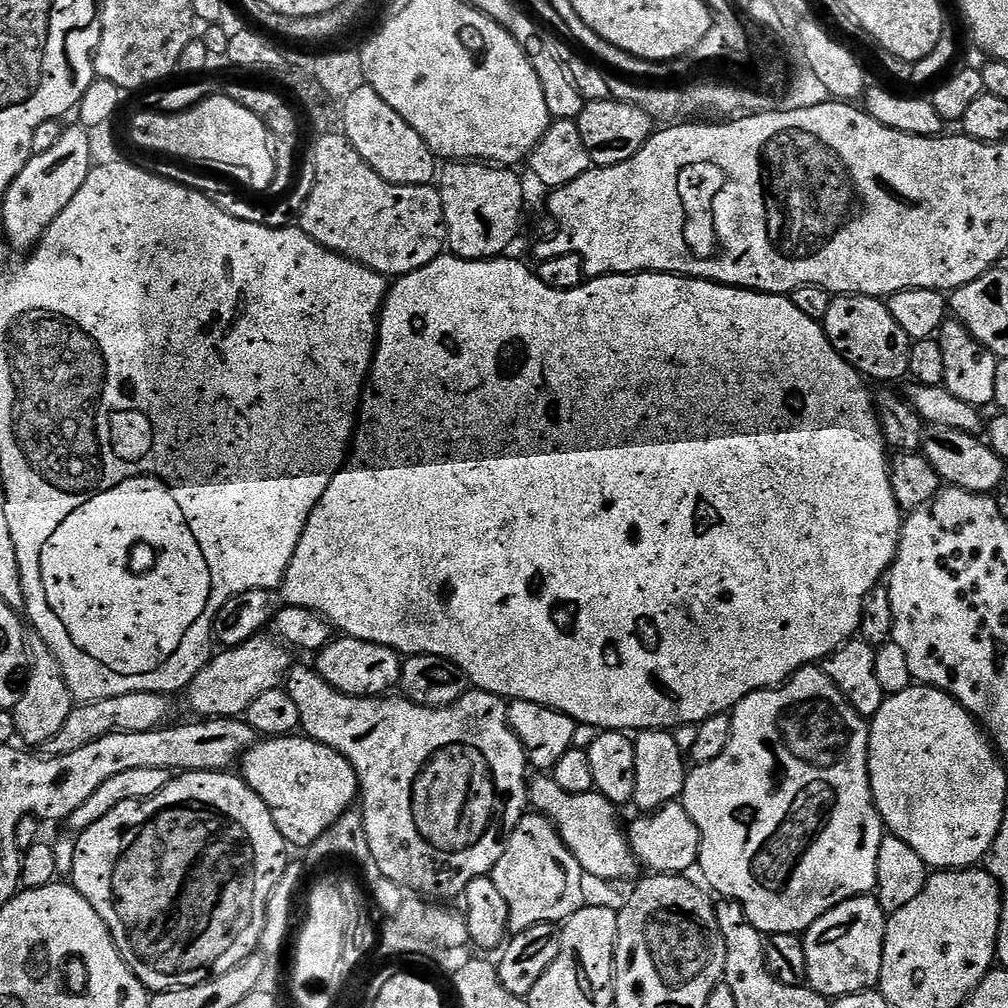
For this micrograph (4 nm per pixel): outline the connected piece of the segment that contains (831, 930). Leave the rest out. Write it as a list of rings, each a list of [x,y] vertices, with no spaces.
[[[875,895],[856,896],[831,908],[803,933],[811,991],[829,998],[875,989],[880,983],[886,914]]]

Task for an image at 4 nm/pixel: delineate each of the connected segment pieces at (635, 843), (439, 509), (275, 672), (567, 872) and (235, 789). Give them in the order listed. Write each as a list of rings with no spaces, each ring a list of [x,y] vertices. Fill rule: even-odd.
[[[673,802],[664,808],[657,808],[651,814],[644,814],[639,817],[632,825],[627,825],[626,835],[628,845],[632,848],[632,855],[636,857],[641,865],[648,867],[647,871],[652,874],[684,874],[689,870],[695,869],[700,858],[700,835],[698,826],[690,818],[690,814],[684,808],[683,803]]]
[[[441,254],[441,255],[440,255],[440,257],[438,257],[438,259],[437,259],[437,260],[435,260],[435,261],[434,261],[434,262],[430,262],[430,263],[429,263],[429,264],[427,264],[427,265],[426,265],[426,266],[422,266],[422,270],[414,270],[414,271],[413,271],[413,272],[411,272],[411,273],[410,273],[410,274],[406,274],[406,275],[405,275],[405,276],[401,276],[401,277],[399,277],[399,279],[397,279],[397,280],[396,280],[396,281],[395,281],[395,283],[393,283],[393,284],[392,284],[392,285],[391,285],[391,287],[389,287],[389,290],[388,290],[388,294],[387,294],[387,296],[385,296],[385,298],[384,298],[384,306],[383,306],[383,308],[381,308],[381,309],[380,309],[380,332],[379,332],[379,333],[378,333],[378,335],[377,335],[377,336],[376,336],[376,353],[375,353],[375,354],[374,354],[374,358],[373,358],[373,359],[372,359],[372,371],[371,371],[371,373],[370,373],[370,386],[368,386],[368,387],[365,387],[365,389],[364,389],[364,393],[362,393],[362,394],[361,394],[361,396],[360,396],[360,411],[359,411],[359,413],[358,413],[358,419],[357,419],[357,421],[356,421],[356,431],[355,431],[355,433],[354,433],[354,439],[353,439],[353,441],[352,441],[352,443],[351,443],[351,445],[350,445],[350,455],[349,455],[349,457],[348,457],[348,459],[347,459],[347,461],[346,461],[346,463],[345,463],[345,465],[344,465],[344,467],[343,467],[343,468],[341,468],[341,469],[340,469],[340,472],[339,472],[339,473],[338,473],[338,474],[334,474],[334,478],[333,478],[333,479],[332,479],[332,481],[331,481],[331,482],[330,482],[330,486],[326,486],[326,494],[322,494],[322,498],[321,498],[321,499],[320,499],[320,501],[319,501],[319,502],[318,502],[318,506],[314,506],[314,510],[313,510],[313,511],[312,511],[312,513],[311,513],[311,514],[310,514],[310,518],[309,518],[309,519],[308,519],[308,521],[307,521],[307,522],[306,522],[306,530],[302,530],[302,538],[301,538],[301,539],[300,539],[300,541],[299,541],[299,542],[298,542],[298,550],[294,550],[294,558],[293,558],[293,559],[292,559],[292,561],[291,561],[291,562],[290,562],[290,566],[289,566],[289,567],[288,567],[288,569],[287,569],[287,570],[286,570],[286,574],[285,574],[285,575],[284,575],[284,583],[283,583],[283,585],[282,585],[282,593],[283,593],[283,592],[284,592],[284,596],[285,596],[285,598],[286,598],[286,599],[288,599],[288,600],[285,600],[285,601],[287,601],[287,603],[288,603],[288,604],[289,604],[289,605],[291,605],[291,607],[294,607],[294,608],[305,608],[305,609],[306,609],[306,610],[314,610],[314,611],[315,611],[315,612],[319,612],[319,613],[320,613],[320,615],[321,615],[321,616],[323,616],[323,617],[324,617],[324,619],[325,619],[325,620],[327,620],[327,621],[328,621],[328,623],[329,623],[329,624],[331,624],[331,625],[332,625],[332,627],[333,627],[333,629],[335,629],[335,631],[336,631],[336,632],[337,632],[337,633],[340,633],[340,634],[343,634],[343,635],[344,635],[344,636],[353,636],[353,637],[354,637],[354,639],[356,639],[356,640],[361,640],[361,641],[362,641],[362,642],[372,642],[372,643],[374,643],[374,644],[377,644],[377,645],[378,645],[378,646],[386,646],[386,647],[387,647],[387,648],[393,648],[393,649],[394,649],[394,650],[395,650],[395,652],[398,652],[398,653],[400,653],[400,655],[401,655],[401,657],[404,657],[404,658],[407,658],[407,657],[410,657],[410,656],[418,656],[418,655],[434,655],[434,656],[440,656],[440,657],[442,657],[442,659],[446,659],[446,660],[448,660],[448,661],[449,661],[449,662],[450,662],[450,663],[454,663],[454,664],[456,664],[456,665],[457,665],[457,667],[459,667],[459,668],[460,668],[460,669],[461,669],[461,671],[462,671],[462,672],[464,672],[464,673],[465,673],[465,675],[466,675],[466,676],[467,676],[467,683],[468,683],[468,684],[469,684],[469,685],[471,685],[471,687],[472,687],[472,688],[473,688],[473,689],[476,689],[476,690],[479,690],[479,691],[481,691],[481,692],[489,692],[489,693],[490,693],[490,694],[494,694],[494,695],[495,695],[495,696],[498,696],[498,697],[501,697],[501,698],[507,698],[507,699],[508,699],[508,700],[509,700],[509,701],[513,701],[513,700],[525,700],[525,701],[526,701],[526,702],[538,702],[538,703],[539,703],[539,704],[541,704],[541,705],[542,705],[542,706],[546,706],[546,707],[547,707],[547,708],[553,708],[553,709],[554,709],[554,710],[558,710],[558,711],[559,711],[559,712],[561,712],[561,713],[562,713],[562,714],[566,714],[566,715],[567,715],[567,716],[568,716],[568,717],[570,717],[570,719],[572,719],[572,720],[574,720],[574,721],[576,721],[576,723],[577,723],[577,724],[589,724],[589,725],[590,725],[590,726],[594,726],[594,727],[595,727],[595,728],[598,728],[598,729],[601,729],[601,730],[607,730],[607,731],[610,731],[610,732],[626,732],[626,733],[629,733],[629,734],[635,734],[635,733],[637,733],[637,732],[650,732],[650,731],[653,731],[653,730],[674,730],[674,729],[675,729],[675,728],[677,728],[677,727],[678,727],[678,726],[679,726],[679,724],[700,724],[700,723],[701,723],[701,722],[702,722],[702,721],[704,721],[704,720],[705,720],[705,719],[706,719],[706,718],[714,718],[714,717],[715,717],[715,716],[722,716],[722,715],[725,715],[725,714],[728,714],[728,713],[731,713],[731,711],[732,711],[732,709],[734,709],[734,708],[736,708],[736,707],[737,707],[737,706],[738,706],[738,705],[739,705],[739,704],[741,704],[741,702],[742,702],[742,701],[744,701],[744,700],[745,700],[745,698],[747,698],[747,697],[748,697],[748,696],[749,696],[749,695],[750,695],[750,694],[754,694],[754,693],[755,693],[755,692],[763,692],[763,691],[764,691],[764,689],[766,689],[766,688],[775,688],[775,687],[777,687],[777,686],[779,686],[779,685],[781,685],[781,684],[783,684],[783,683],[784,683],[784,681],[785,681],[785,680],[788,680],[788,679],[789,679],[789,678],[790,678],[790,677],[791,677],[791,676],[793,676],[793,674],[795,674],[795,672],[797,672],[797,671],[798,671],[798,669],[799,669],[799,668],[807,668],[807,667],[809,667],[809,666],[816,666],[816,665],[819,665],[819,664],[820,664],[820,663],[821,663],[821,662],[822,662],[822,661],[824,661],[824,659],[825,659],[825,658],[826,658],[826,657],[827,657],[827,656],[829,656],[829,655],[830,655],[830,654],[834,654],[834,653],[835,653],[835,652],[836,652],[836,651],[837,651],[837,650],[838,650],[838,649],[839,649],[839,648],[841,648],[841,646],[842,646],[842,645],[843,645],[843,644],[846,644],[846,643],[848,643],[848,641],[849,641],[849,640],[851,640],[851,639],[853,639],[853,637],[855,637],[855,636],[856,636],[856,635],[857,635],[857,633],[859,633],[859,631],[860,631],[860,619],[861,619],[861,618],[862,618],[862,606],[863,606],[863,605],[864,605],[864,600],[865,600],[865,598],[867,598],[867,596],[869,596],[869,595],[870,595],[870,594],[871,594],[871,593],[872,593],[872,592],[873,592],[873,590],[874,590],[874,589],[875,589],[875,588],[877,588],[877,587],[878,587],[878,585],[879,585],[879,584],[880,584],[880,583],[881,583],[881,581],[883,581],[883,580],[884,580],[884,579],[885,579],[885,577],[887,577],[887,575],[888,575],[888,573],[889,573],[889,571],[890,571],[890,569],[891,569],[891,567],[892,567],[892,563],[893,563],[893,562],[895,562],[895,560],[896,560],[896,551],[897,551],[897,550],[898,550],[898,546],[899,546],[899,545],[900,545],[900,530],[901,530],[901,527],[902,527],[902,513],[901,513],[901,510],[900,510],[900,507],[899,507],[899,506],[898,506],[898,502],[897,502],[897,501],[896,501],[896,499],[895,499],[895,498],[894,498],[894,490],[893,490],[893,489],[892,489],[892,470],[891,470],[891,467],[890,467],[890,449],[889,449],[889,447],[888,447],[888,445],[887,445],[887,444],[885,444],[885,443],[884,443],[884,435],[883,435],[883,434],[882,434],[882,430],[881,430],[881,429],[880,429],[880,420],[879,420],[879,418],[877,418],[877,417],[876,417],[876,402],[875,402],[875,399],[874,399],[874,396],[873,396],[873,393],[872,393],[872,392],[871,392],[871,391],[870,391],[870,392],[869,392],[869,393],[868,393],[868,388],[867,388],[867,386],[868,386],[868,387],[869,387],[869,385],[868,385],[868,384],[867,384],[867,383],[866,383],[866,380],[865,380],[865,377],[863,377],[863,376],[861,376],[861,375],[860,375],[860,373],[859,373],[859,372],[857,372],[857,371],[856,371],[856,368],[855,368],[855,367],[854,367],[854,366],[850,366],[850,362],[846,362],[846,358],[842,358],[842,354],[838,354],[838,350],[834,350],[834,346],[830,346],[830,342],[829,342],[829,341],[828,341],[828,339],[827,339],[827,338],[826,338],[826,334],[825,334],[825,333],[824,333],[824,325],[823,325],[823,323],[821,323],[821,321],[819,321],[819,320],[815,320],[815,319],[814,319],[814,318],[806,318],[806,314],[802,314],[802,310],[798,310],[798,306],[794,306],[794,302],[793,302],[793,301],[792,301],[792,300],[791,300],[791,299],[790,299],[790,298],[789,298],[789,297],[788,297],[788,296],[787,296],[787,295],[784,295],[784,294],[773,294],[773,293],[771,293],[771,292],[753,292],[753,291],[752,291],[752,289],[750,289],[750,288],[732,288],[732,287],[731,287],[731,286],[730,286],[730,285],[729,285],[729,284],[716,284],[716,283],[715,283],[715,282],[713,282],[713,280],[693,280],[693,279],[691,279],[691,278],[689,278],[689,277],[686,277],[686,276],[673,276],[673,275],[672,275],[672,273],[671,273],[671,272],[633,272],[633,273],[631,273],[631,274],[613,274],[613,275],[611,275],[611,276],[597,276],[597,277],[595,277],[595,278],[588,278],[588,279],[585,279],[585,281],[584,281],[584,283],[583,283],[583,284],[579,284],[579,286],[577,286],[577,288],[575,288],[575,289],[574,289],[574,290],[554,290],[554,289],[553,289],[553,288],[551,288],[551,287],[550,287],[550,286],[546,286],[546,282],[542,282],[542,281],[541,281],[541,280],[539,280],[539,279],[538,279],[538,277],[536,277],[536,273],[535,273],[535,271],[533,271],[533,269],[532,269],[532,268],[531,268],[531,267],[529,267],[529,268],[527,268],[527,266],[526,266],[526,265],[524,265],[524,264],[519,264],[519,262],[518,262],[518,261],[516,261],[516,260],[508,260],[508,259],[509,259],[509,258],[497,258],[497,259],[495,259],[495,260],[463,260],[463,259],[462,259],[462,257],[460,257],[460,256],[453,256],[453,255],[451,255],[451,254]]]
[[[257,634],[252,639],[246,641],[245,644],[239,644],[237,648],[224,648],[217,651],[215,655],[209,659],[206,667],[199,672],[191,684],[186,689],[186,697],[188,696],[188,704],[197,713],[200,718],[240,718],[245,715],[250,706],[250,702],[254,702],[262,694],[266,694],[266,690],[274,690],[281,687],[287,681],[288,671],[294,666],[293,653],[289,651],[285,645],[277,642],[275,639],[269,638],[267,635]]]
[[[525,814],[520,819],[490,875],[502,898],[506,898],[508,931],[512,934],[525,932],[539,924],[559,925],[569,920],[585,903],[584,871],[562,842],[556,827],[539,814]]]
[[[225,770],[223,772],[185,772],[177,775],[166,787],[158,790],[154,798],[122,802],[122,806],[114,806],[114,810],[110,810],[106,818],[98,818],[94,826],[90,826],[75,837],[76,849],[70,877],[71,885],[83,894],[86,902],[94,906],[94,910],[98,910],[126,966],[143,982],[144,987],[153,993],[205,984],[214,976],[226,974],[226,970],[234,970],[234,966],[238,966],[259,949],[262,926],[266,918],[266,902],[278,878],[282,878],[282,874],[288,868],[290,848],[282,838],[278,826],[274,826],[274,818],[266,802],[262,802],[262,798],[254,794],[254,790],[250,790],[250,786],[243,778],[236,774],[231,776],[232,774],[231,771]]]

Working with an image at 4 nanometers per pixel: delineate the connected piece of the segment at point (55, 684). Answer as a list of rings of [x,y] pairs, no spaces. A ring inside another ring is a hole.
[[[36,638],[30,644],[31,660],[26,669],[26,679],[22,684],[20,701],[11,709],[16,727],[16,736],[28,744],[44,745],[47,740],[54,738],[58,730],[62,730],[62,722],[70,718],[74,701],[66,686],[66,678],[62,674],[62,666],[58,666],[58,658],[40,639]]]

